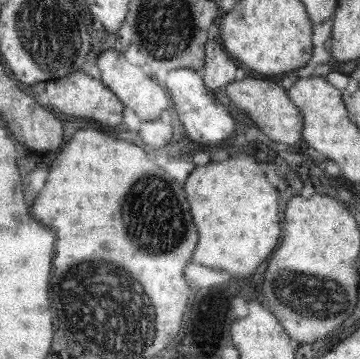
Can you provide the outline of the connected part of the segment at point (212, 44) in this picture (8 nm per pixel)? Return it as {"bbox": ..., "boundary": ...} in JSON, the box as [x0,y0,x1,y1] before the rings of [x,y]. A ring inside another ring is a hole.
{"bbox":[204,39,237,89],"boundary":[[[217,39],[208,41],[206,45],[207,59],[204,61],[204,84],[209,89],[219,89],[223,85],[233,83],[235,79],[235,71],[237,65],[233,63],[233,59],[223,51],[221,44],[217,43]]]}

